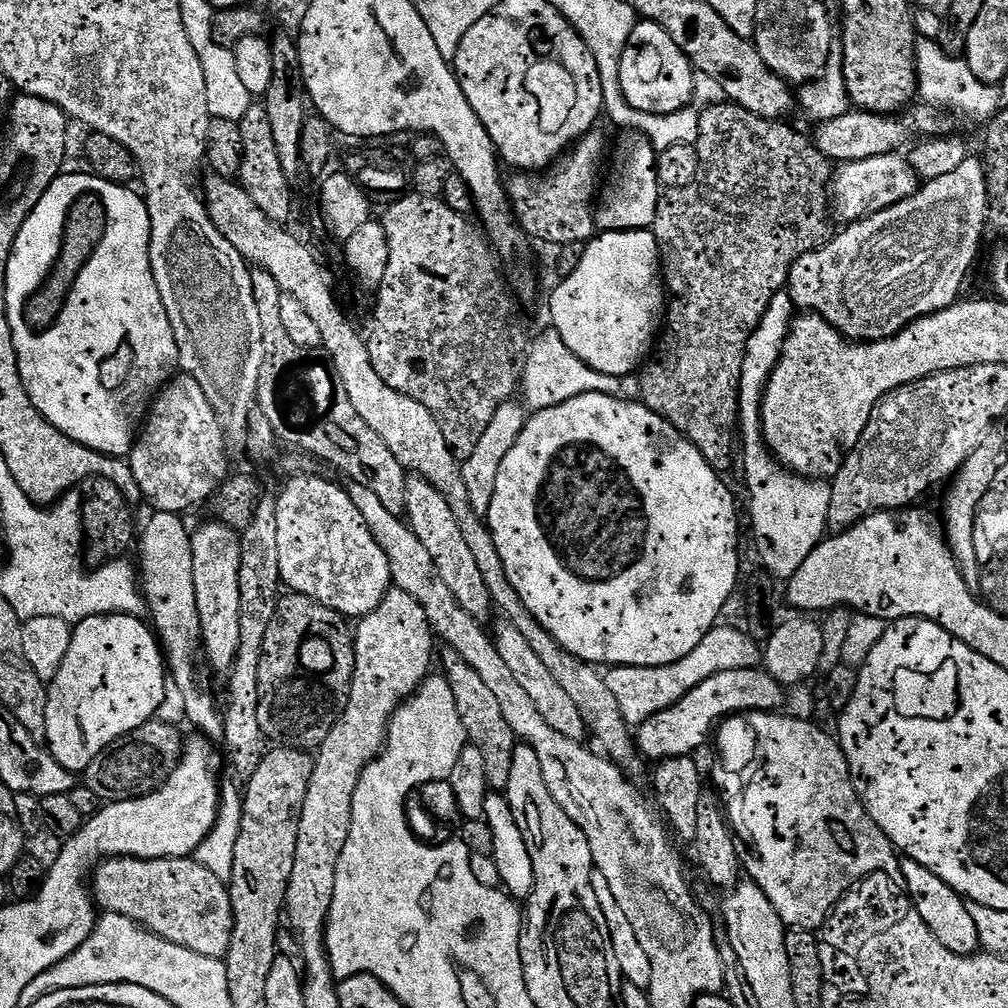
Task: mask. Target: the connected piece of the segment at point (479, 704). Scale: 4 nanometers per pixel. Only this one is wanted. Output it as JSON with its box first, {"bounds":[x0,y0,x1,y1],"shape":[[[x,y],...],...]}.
{"bounds":[442,647,518,793],"shape":[[[445,647],[443,651],[442,674],[448,679],[450,691],[454,693],[454,706],[458,706],[458,718],[462,718],[467,743],[482,754],[489,789],[503,793],[510,782],[510,762],[514,762],[514,750],[518,743],[514,730],[510,730],[510,722],[506,722],[502,715],[502,706],[498,706],[498,698],[494,698],[494,694],[487,689],[482,678],[474,674],[472,667],[462,657],[457,656],[453,648]]]}

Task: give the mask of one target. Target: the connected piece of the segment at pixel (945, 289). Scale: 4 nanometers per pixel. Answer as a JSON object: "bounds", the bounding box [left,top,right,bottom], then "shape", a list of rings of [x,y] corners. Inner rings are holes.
{"bounds":[786,158,989,342],"shape":[[[969,158],[958,166],[958,170],[951,174],[945,174],[943,178],[921,183],[910,198],[898,202],[881,212],[875,212],[873,216],[866,216],[863,220],[858,220],[847,225],[845,232],[837,231],[832,239],[819,250],[807,252],[804,256],[799,256],[794,262],[794,266],[788,275],[786,291],[792,298],[792,303],[797,309],[803,310],[808,314],[820,316],[830,326],[840,329],[841,335],[849,341],[867,342],[869,340],[885,340],[894,334],[898,334],[907,324],[912,324],[918,318],[934,314],[938,310],[948,308],[957,303],[961,295],[960,287],[964,284],[964,279],[968,276],[968,271],[972,268],[972,263],[976,260],[976,255],[980,252],[980,243],[984,240],[984,228],[989,227],[988,222],[988,187],[986,186],[986,174],[984,165],[979,159]]]}

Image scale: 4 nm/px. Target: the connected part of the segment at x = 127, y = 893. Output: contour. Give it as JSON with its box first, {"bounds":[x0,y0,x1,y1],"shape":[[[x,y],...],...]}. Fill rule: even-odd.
{"bounds":[90,858,234,960],"shape":[[[105,858],[91,873],[90,891],[93,901],[104,912],[122,914],[166,942],[194,950],[194,954],[223,960],[230,950],[234,918],[227,883],[210,874],[194,858]]]}

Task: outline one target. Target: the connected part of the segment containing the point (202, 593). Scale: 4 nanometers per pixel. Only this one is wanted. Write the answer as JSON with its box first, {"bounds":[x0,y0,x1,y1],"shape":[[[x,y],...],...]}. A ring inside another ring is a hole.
{"bounds":[191,522,242,669],"shape":[[[219,522],[204,524],[191,533],[194,556],[194,592],[197,595],[199,622],[199,643],[202,645],[202,656],[216,668],[231,669],[238,654],[238,566],[242,566],[240,533],[230,526]]]}

